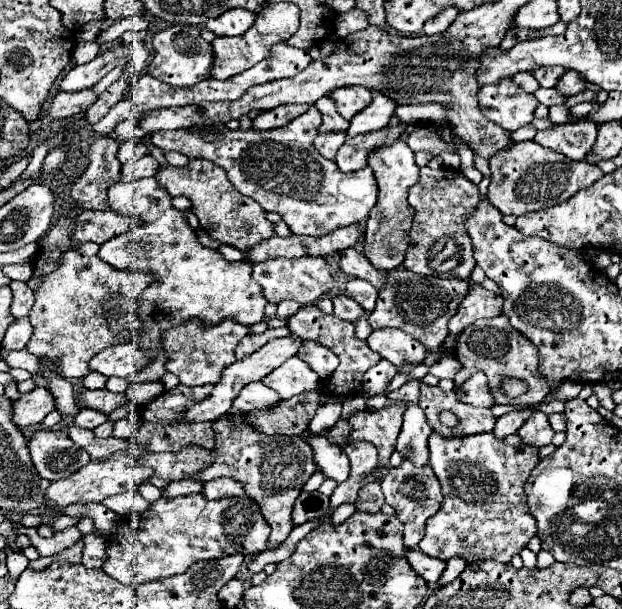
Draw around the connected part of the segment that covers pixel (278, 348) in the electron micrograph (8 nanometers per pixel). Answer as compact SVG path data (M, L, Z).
M288 334L288 336L284 336L284 338L274 338L274 340L270 340L266 346L262 346L262 348L256 350L254 354L246 356L244 360L238 360L238 362L230 364L230 366L226 368L226 372L222 374L222 380L214 386L212 396L208 396L206 400L202 400L202 402L190 406L190 410L186 410L186 414L184 414L184 418L190 420L190 422L204 422L204 420L216 420L216 418L228 414L228 412L230 412L230 406L232 406L232 400L234 400L234 396L238 396L238 392L240 392L242 386L246 386L248 382L258 382L258 380L262 380L266 374L270 374L274 368L278 368L278 366L280 366L282 362L286 362L290 356L294 356L294 354L298 352L300 344L302 344L302 340L300 340L298 336Z

